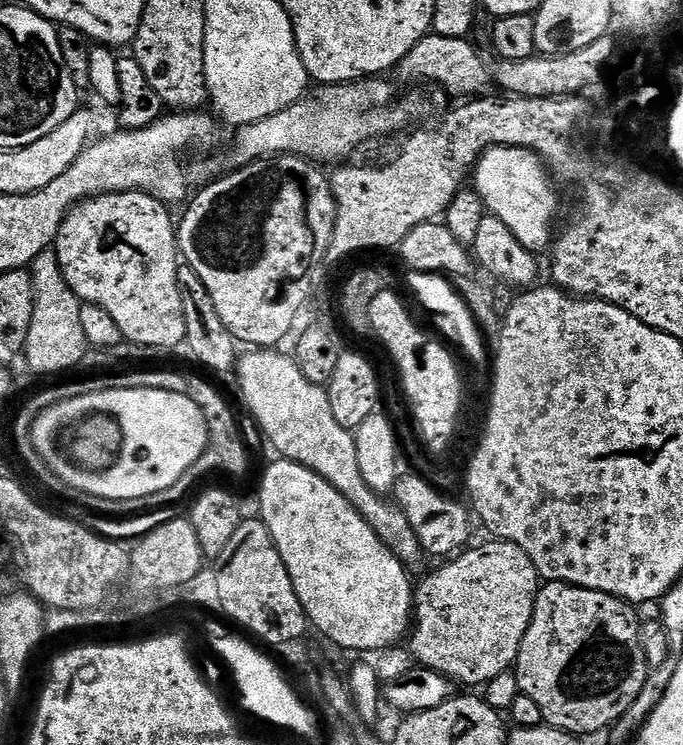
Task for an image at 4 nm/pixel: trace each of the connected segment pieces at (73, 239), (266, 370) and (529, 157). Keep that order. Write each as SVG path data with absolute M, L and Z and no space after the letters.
M109 192L92 196L80 204L73 205L72 211L62 222L54 245L54 254L58 258L62 274L76 297L83 303L102 306L102 310L106 310L106 314L110 314L110 318L118 322L118 330L122 330L124 340L127 343L141 344L144 348L176 348L185 343L186 318L182 310L182 294L178 290L178 234L174 218L172 220L169 212L171 211L166 204L145 192Z
M257 348L248 350L234 365L234 377L240 387L240 396L246 407L252 411L258 427L264 431L263 439L277 447L279 455L285 460L314 470L338 494L342 494L370 522L374 534L395 556L411 562L422 549L406 514L399 505L381 493L371 489L362 476L355 450L355 438L349 429L338 426L334 413L330 411L330 398L321 385L310 382L302 370L298 370L291 355L283 356L280 350Z
M493 146L477 160L474 180L475 176L474 191L480 197L485 209L491 215L497 216L512 231L514 238L518 238L518 242L522 242L524 248L536 254L539 253L539 248L546 247L545 249L547 249L553 243L552 223L556 220L556 193L558 192L550 179L547 168L544 167L543 160L537 153L531 152L529 148L497 148Z

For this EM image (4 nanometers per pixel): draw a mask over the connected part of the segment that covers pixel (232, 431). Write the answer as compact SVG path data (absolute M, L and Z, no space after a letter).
M140 368L137 370L137 372L84 372L81 374L81 376L72 376L69 375L67 378L69 380L64 380L61 382L60 385L57 386L56 388L56 396L60 398L67 398L69 396L81 396L82 394L90 394L91 392L101 392L102 390L118 390L119 388L145 388L146 390L170 390L174 394L182 394L186 398L190 398L195 404L200 407L202 410L202 414L206 418L206 422L208 423L208 445L206 446L204 453L200 458L198 458L198 462L194 462L194 466L190 466L190 470L186 470L186 474L182 474L182 478L178 478L178 482L174 482L174 486L170 486L166 490L158 490L158 494L146 494L146 498L134 498L133 500L103 500L102 498L98 498L97 496L91 496L90 494L86 494L85 492L79 493L78 500L81 500L82 503L85 504L86 507L89 508L90 511L92 512L101 512L102 515L104 516L136 516L139 514L139 512L156 512L159 510L159 508L168 508L171 506L171 504L176 504L179 502L180 499L183 498L184 495L187 494L188 491L191 490L192 487L195 486L196 480L200 480L203 478L203 476L208 476L211 474L211 472L225 472L226 475L228 476L240 476L243 474L244 471L247 470L248 468L248 448L246 445L244 445L244 440L242 437L240 437L240 428L238 425L236 425L236 416L234 413L232 413L232 408L230 405L227 404L226 401L223 400L222 397L220 397L220 392L218 389L215 388L214 385L212 384L207 384L206 381L203 380L202 377L200 376L187 376L186 373L184 372L171 372L170 369L164 368L161 370L161 372L155 372L154 369L152 368Z

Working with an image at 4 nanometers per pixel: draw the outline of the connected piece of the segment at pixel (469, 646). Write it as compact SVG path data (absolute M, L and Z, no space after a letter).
M492 538L489 541L489 544L472 546L453 555L414 588L414 623L410 628L412 656L416 659L413 661L419 667L442 673L457 685L483 686L490 678L498 678L498 674L515 665L522 638L534 614L536 595L542 587L542 577L534 562L530 562L521 548L505 540Z

